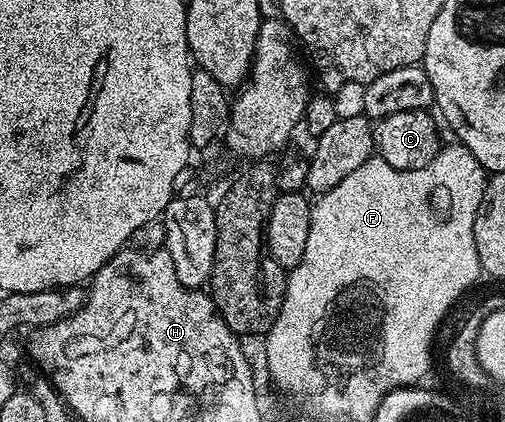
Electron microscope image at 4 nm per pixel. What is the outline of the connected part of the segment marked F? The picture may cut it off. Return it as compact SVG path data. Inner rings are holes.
M463 145L455 146L441 146L429 164L413 171L394 169L379 157L367 159L362 165L358 165L358 169L354 169L354 173L350 173L350 177L338 181L334 189L323 192L317 198L320 200L312 203L310 238L306 240L306 253L302 253L302 261L298 261L298 265L291 268L287 276L284 292L288 294L288 302L280 307L276 320L272 322L272 328L268 330L263 340L268 375L277 388L292 387L292 383L324 383L324 375L320 375L320 371L324 371L324 363L332 359L332 351L360 351L360 355L368 355L368 351L376 351L372 359L388 367L388 379L384 379L384 383L405 383L405 380L416 379L416 376L424 371L429 350L434 346L434 342L429 338L433 326L445 322L444 314L455 305L456 298L482 275L478 249L474 241L474 221L478 213L478 205L484 196L486 172L480 166L480 162Z

